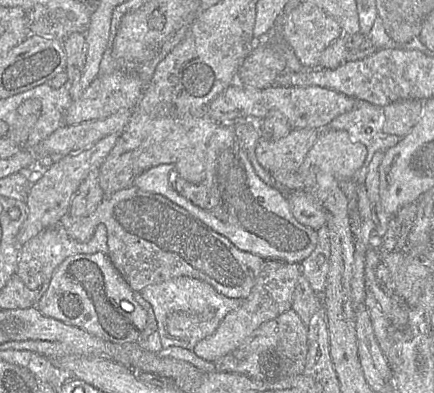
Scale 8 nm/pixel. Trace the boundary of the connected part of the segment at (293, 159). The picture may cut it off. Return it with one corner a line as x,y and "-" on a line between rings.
292,128
288,135
278,140
260,138
256,146
258,162
270,173
275,171
298,171
307,153
315,143
319,130
313,128

